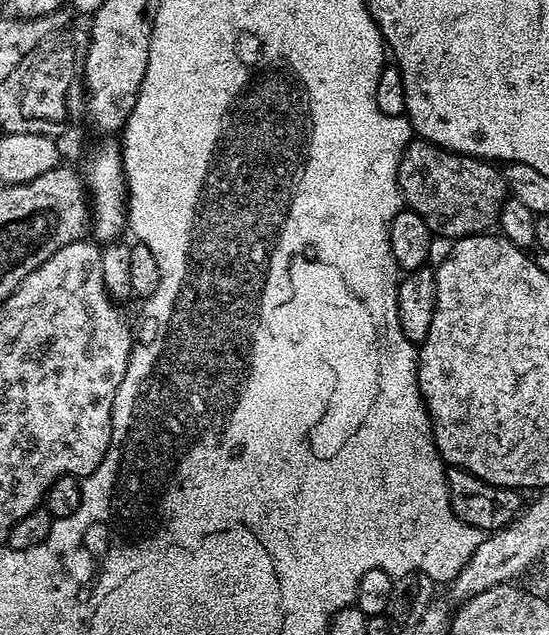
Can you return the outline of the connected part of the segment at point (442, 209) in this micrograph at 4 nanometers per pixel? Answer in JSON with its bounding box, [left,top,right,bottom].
[397,137,507,241]

